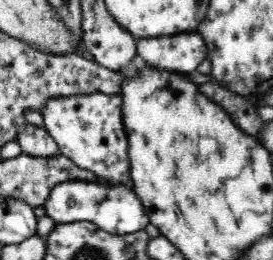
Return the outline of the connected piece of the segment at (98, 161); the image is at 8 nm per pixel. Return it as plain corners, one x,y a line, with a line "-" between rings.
99,93
53,99
41,107
41,115
44,118
43,127
56,141
60,153
77,167
93,172
107,185
129,186
130,161
127,132
122,122
121,95

